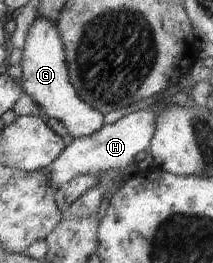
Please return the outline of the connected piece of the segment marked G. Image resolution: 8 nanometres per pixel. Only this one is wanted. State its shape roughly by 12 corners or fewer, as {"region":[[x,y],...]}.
{"region":[[35,17],[20,64],[23,92],[73,138],[104,126],[70,78],[59,26]]}

